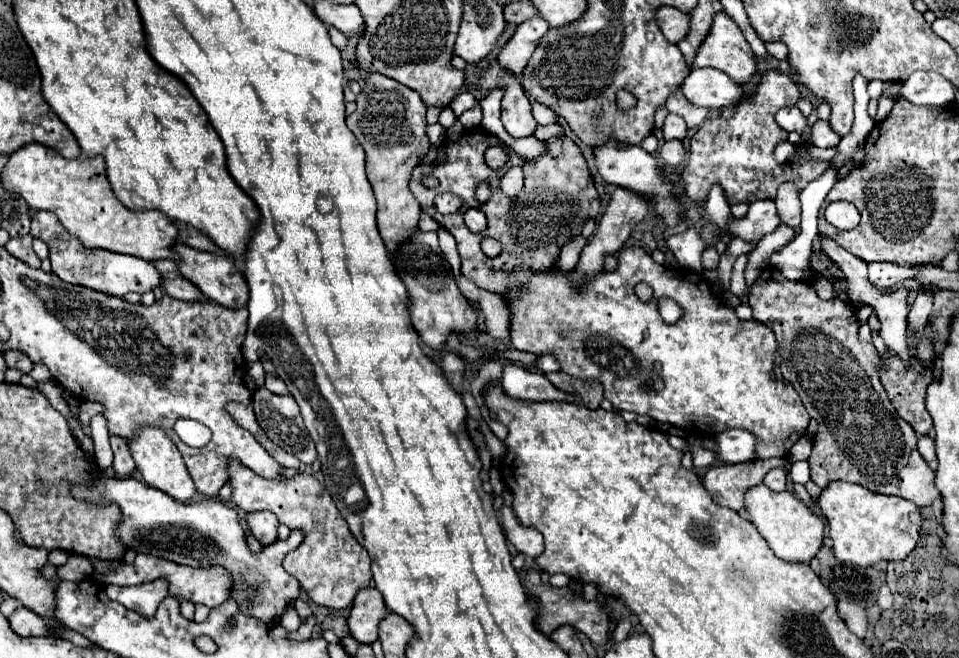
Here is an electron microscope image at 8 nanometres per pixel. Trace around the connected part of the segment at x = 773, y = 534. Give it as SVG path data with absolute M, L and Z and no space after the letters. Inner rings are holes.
M755 485L747 489L745 509L749 521L769 543L771 551L785 561L811 561L823 545L823 519L817 513L811 513L811 509L789 491L775 493L765 485Z

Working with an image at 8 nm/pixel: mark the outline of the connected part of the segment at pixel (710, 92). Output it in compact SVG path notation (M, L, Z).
M711 67L693 69L685 77L681 91L693 105L707 109L723 109L744 98L743 90L737 82Z

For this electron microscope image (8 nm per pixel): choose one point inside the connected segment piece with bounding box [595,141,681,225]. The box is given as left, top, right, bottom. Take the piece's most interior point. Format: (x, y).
(629, 166)

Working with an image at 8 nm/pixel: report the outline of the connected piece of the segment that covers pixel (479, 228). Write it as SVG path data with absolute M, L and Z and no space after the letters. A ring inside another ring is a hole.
M470 208L464 214L464 222L473 233L481 233L487 227L487 219L479 209Z

